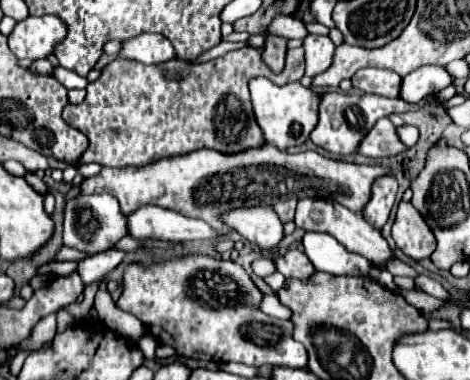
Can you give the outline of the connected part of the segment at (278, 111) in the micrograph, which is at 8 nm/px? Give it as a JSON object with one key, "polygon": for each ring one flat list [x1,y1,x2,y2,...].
{"polygon":[[251,78,249,92,251,92,255,120,263,132,265,142,273,144,279,150,287,150,291,146,303,144,309,138,309,134,317,122,317,114,315,114,315,106,319,102,317,92,313,92,311,88,305,88,297,82,277,86,267,78]]}

